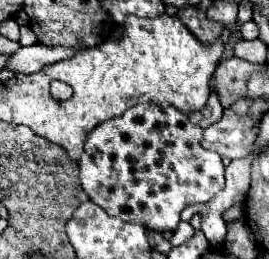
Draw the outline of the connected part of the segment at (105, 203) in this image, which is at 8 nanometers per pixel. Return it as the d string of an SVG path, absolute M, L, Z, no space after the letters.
M136 104L122 116L98 124L86 138L80 164L80 182L94 204L110 216L124 222L140 220L146 228L158 232L174 232L180 222L180 212L190 204L212 200L224 188L224 164L220 154L200 146L202 128L190 122L188 114L174 106Z

